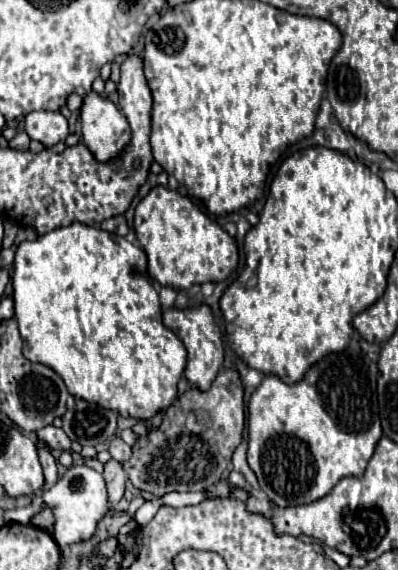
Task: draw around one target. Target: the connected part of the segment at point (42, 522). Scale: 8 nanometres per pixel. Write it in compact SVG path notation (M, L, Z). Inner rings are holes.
M44 507L40 513L36 513L36 515L30 519L30 523L38 528L47 529L54 524L54 515L52 515L52 511L50 511L48 507Z

